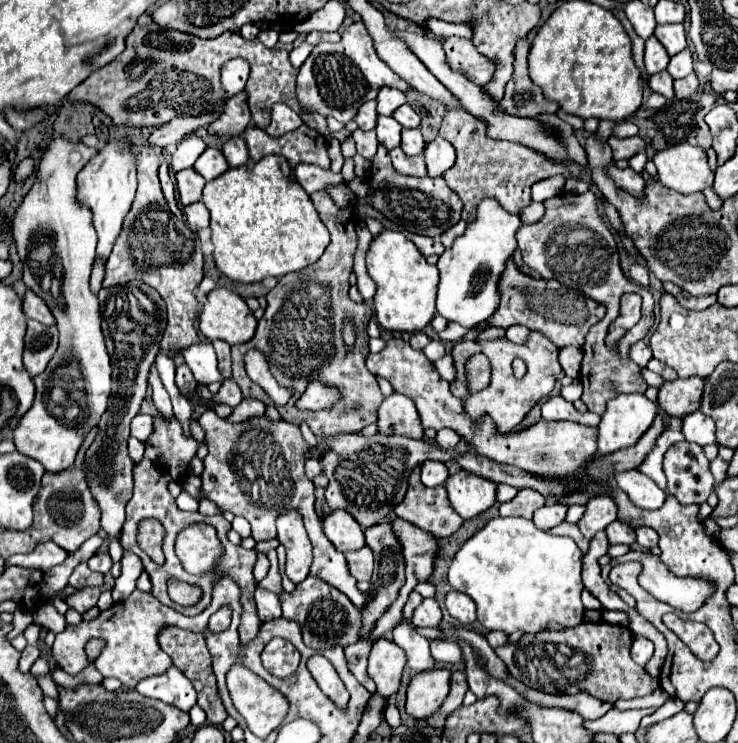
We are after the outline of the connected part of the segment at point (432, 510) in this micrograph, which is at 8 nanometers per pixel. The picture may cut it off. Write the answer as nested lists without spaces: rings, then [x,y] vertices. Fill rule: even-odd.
[[[414,467],[408,491],[402,503],[394,507],[394,513],[422,531],[428,531],[436,539],[454,535],[464,523],[464,519],[452,509],[444,487],[422,487],[418,467]]]

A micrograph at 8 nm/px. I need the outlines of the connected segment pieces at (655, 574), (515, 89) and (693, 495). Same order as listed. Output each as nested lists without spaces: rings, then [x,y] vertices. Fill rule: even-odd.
[[[628,551],[624,557],[610,561],[608,565],[602,567],[602,579],[608,583],[608,571],[610,571],[616,563],[624,563],[624,561],[638,561],[638,563],[642,563],[642,571],[640,571],[640,575],[638,575],[640,587],[646,589],[648,593],[652,593],[658,601],[668,603],[670,607],[674,607],[674,609],[678,609],[678,611],[684,611],[684,613],[692,613],[692,611],[696,611],[696,609],[700,609],[714,589],[712,583],[700,577],[676,577],[674,573],[666,571],[666,567],[664,567],[664,563],[660,561],[660,557],[658,557],[658,555],[652,555],[650,551]]]
[[[524,39],[516,47],[516,71],[506,83],[506,95],[502,99],[502,109],[516,117],[538,117],[542,113],[556,113],[558,103],[548,101],[538,85],[532,83],[528,75],[528,41]]]
[[[690,441],[676,443],[666,451],[664,473],[668,479],[668,493],[682,505],[704,503],[716,483],[702,447]]]

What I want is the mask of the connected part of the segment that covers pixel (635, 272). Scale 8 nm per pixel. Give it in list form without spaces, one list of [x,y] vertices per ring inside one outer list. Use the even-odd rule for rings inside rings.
[[[632,265],[630,267],[630,277],[632,277],[632,281],[636,281],[638,285],[644,285],[644,287],[648,287],[648,271],[646,271],[646,267],[642,267],[642,265]]]

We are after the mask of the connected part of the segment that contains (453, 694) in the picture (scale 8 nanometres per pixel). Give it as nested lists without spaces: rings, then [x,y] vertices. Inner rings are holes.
[[[454,671],[452,673],[452,683],[450,683],[450,693],[448,699],[442,703],[440,711],[444,715],[450,715],[454,709],[458,709],[462,705],[462,699],[468,691],[468,681],[466,681],[466,673],[464,671]]]

